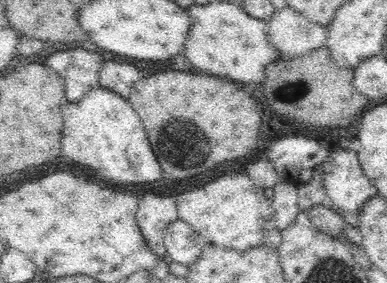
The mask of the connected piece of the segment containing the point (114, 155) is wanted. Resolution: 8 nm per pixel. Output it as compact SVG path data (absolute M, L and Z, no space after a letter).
M92 88L80 102L64 102L62 104L64 116L64 140L62 152L66 158L86 166L98 176L120 182L120 184L140 184L140 182L154 182L162 178L162 168L150 150L150 142L144 132L144 124L138 114L132 110L130 102L122 96L114 94L112 90Z

